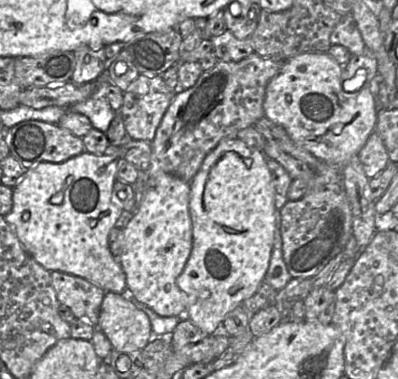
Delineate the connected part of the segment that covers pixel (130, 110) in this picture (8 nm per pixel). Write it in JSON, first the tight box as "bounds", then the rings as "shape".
{"bounds":[119,74,175,142],"shape":[[[140,74],[123,92],[119,110],[127,136],[151,142],[175,95],[162,76]]]}

